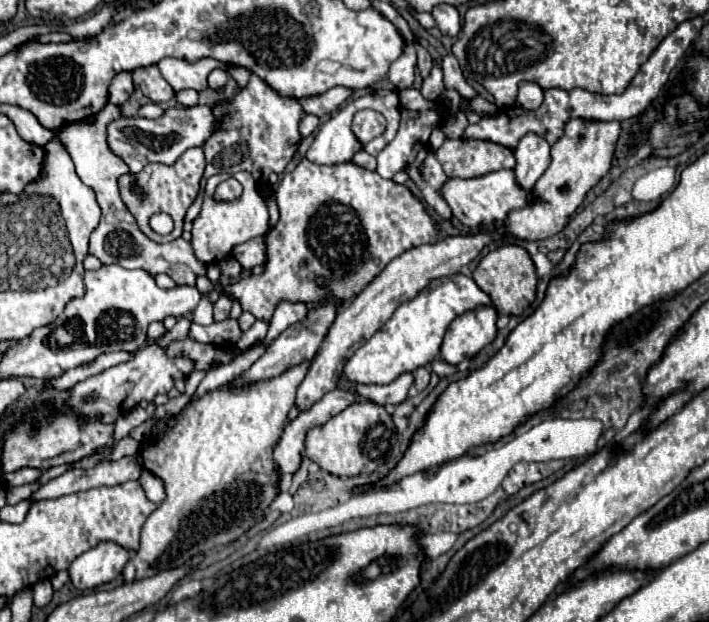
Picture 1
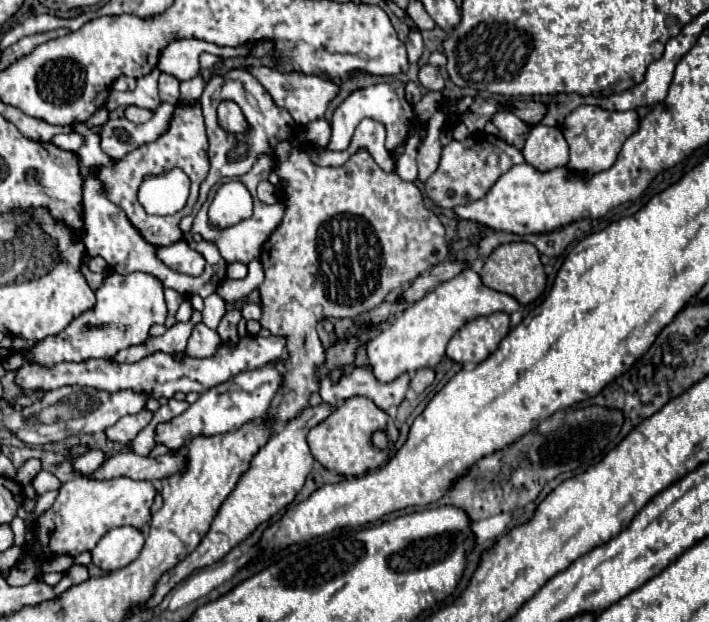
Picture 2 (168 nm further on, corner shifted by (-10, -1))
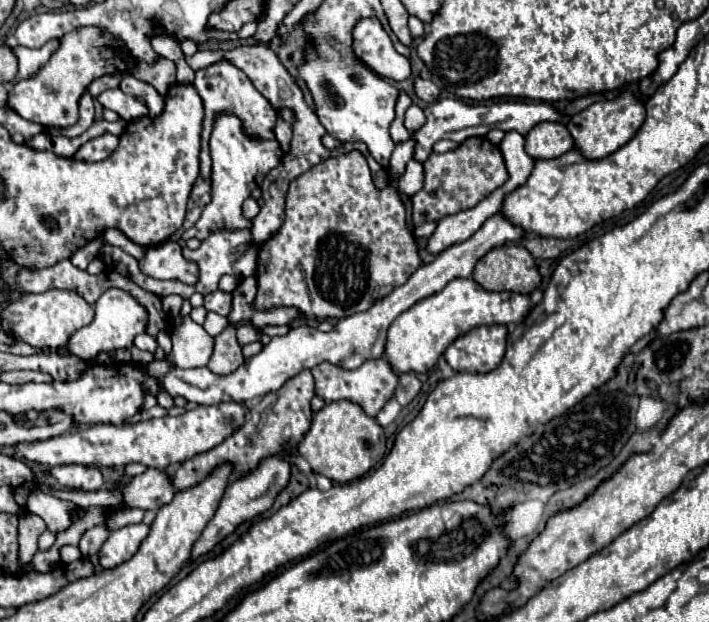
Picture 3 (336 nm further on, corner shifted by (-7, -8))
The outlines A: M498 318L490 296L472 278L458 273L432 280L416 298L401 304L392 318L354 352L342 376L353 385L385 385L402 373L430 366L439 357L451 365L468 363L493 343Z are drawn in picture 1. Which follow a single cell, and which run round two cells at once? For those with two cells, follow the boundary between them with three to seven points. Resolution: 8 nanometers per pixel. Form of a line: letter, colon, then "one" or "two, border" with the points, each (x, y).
A: two, border (491, 305), (481, 305), (458, 315), (445, 329), (439, 347), (439, 356)

